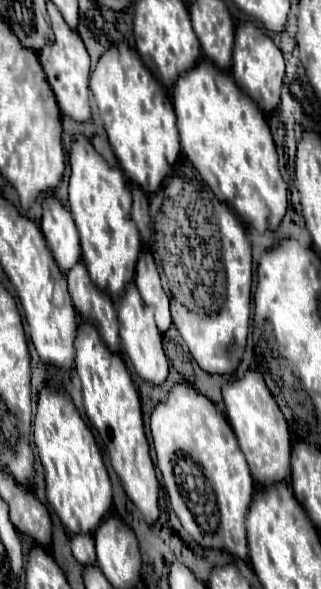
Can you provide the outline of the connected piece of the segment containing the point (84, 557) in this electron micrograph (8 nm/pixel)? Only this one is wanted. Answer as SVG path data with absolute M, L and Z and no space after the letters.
M76 534L76 538L72 538L72 554L82 566L94 564L96 552L94 552L92 534Z

